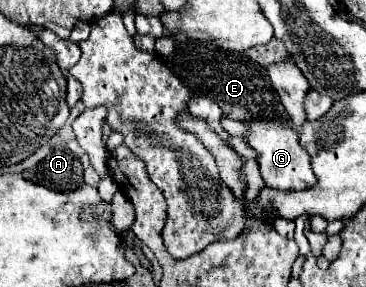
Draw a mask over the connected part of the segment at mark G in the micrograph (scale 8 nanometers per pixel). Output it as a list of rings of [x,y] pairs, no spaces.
[[[252,120],[244,122],[248,132],[242,134],[242,140],[256,150],[258,154],[258,166],[260,166],[260,176],[264,184],[272,190],[304,190],[312,186],[314,182],[314,172],[310,168],[310,156],[308,152],[300,146],[298,134],[284,122],[284,120]]]

